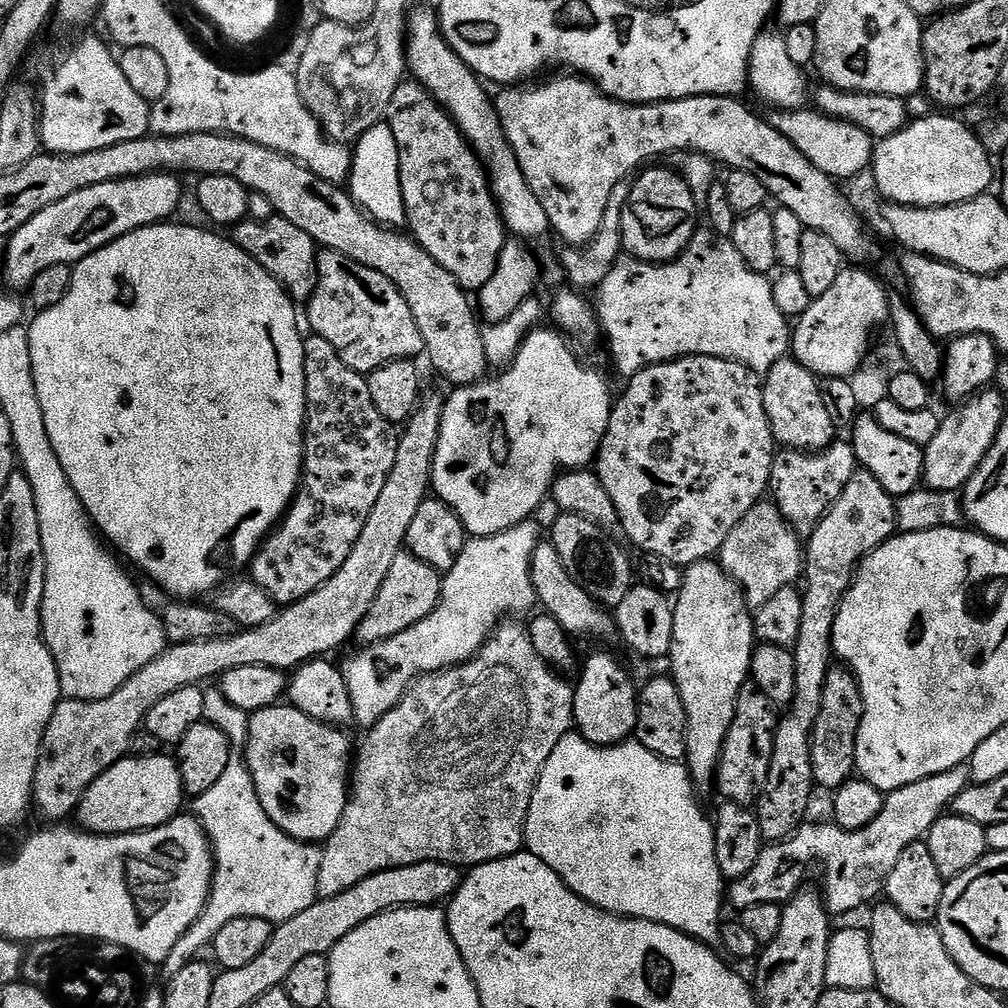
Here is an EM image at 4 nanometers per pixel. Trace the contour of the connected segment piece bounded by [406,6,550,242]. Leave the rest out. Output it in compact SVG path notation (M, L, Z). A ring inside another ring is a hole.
M418 6L409 15L406 55L408 72L416 75L413 76L415 83L424 87L433 100L447 108L452 119L463 129L469 144L482 157L507 231L525 242L533 242L539 236L549 235L550 225L546 210L542 210L542 202L538 202L534 190L530 190L522 174L522 166L518 166L518 158L508 145L493 97L488 97L481 77L472 71L472 67L465 60L458 59L456 52L441 34L440 17L433 9L431 12L428 8ZM456 68L461 76L456 76Z

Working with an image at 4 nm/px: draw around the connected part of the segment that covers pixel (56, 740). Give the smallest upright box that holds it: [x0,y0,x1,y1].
[32,392,444,822]

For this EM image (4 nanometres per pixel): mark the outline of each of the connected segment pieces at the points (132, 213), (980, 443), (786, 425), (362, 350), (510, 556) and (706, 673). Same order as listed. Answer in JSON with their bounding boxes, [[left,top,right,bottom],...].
[[4,170,180,290],[923,390,1006,493],[763,358,838,452],[306,250,424,374],[342,518,542,730],[670,559,758,789]]

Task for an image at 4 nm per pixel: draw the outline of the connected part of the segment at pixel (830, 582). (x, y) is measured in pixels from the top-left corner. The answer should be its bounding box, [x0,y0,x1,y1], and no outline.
[754,470,897,841]

